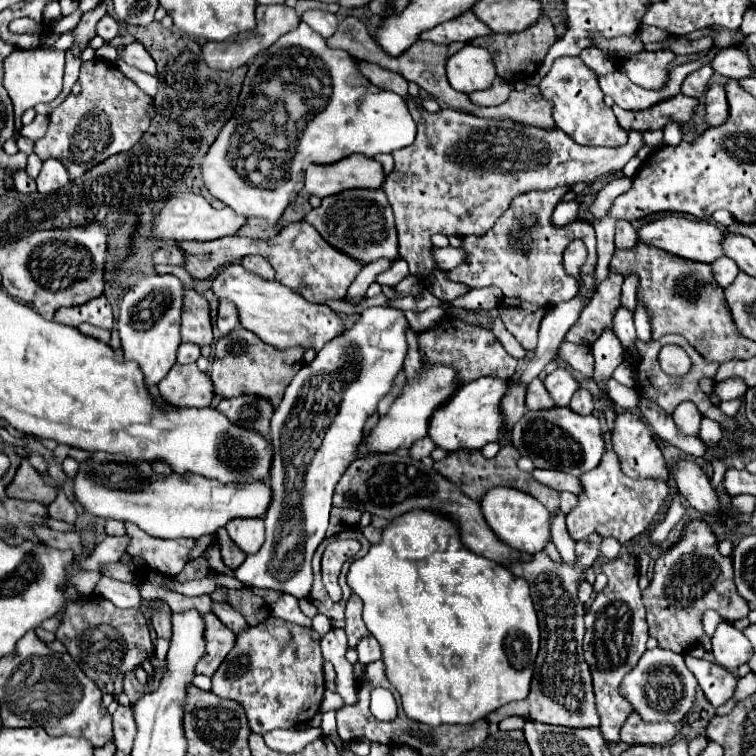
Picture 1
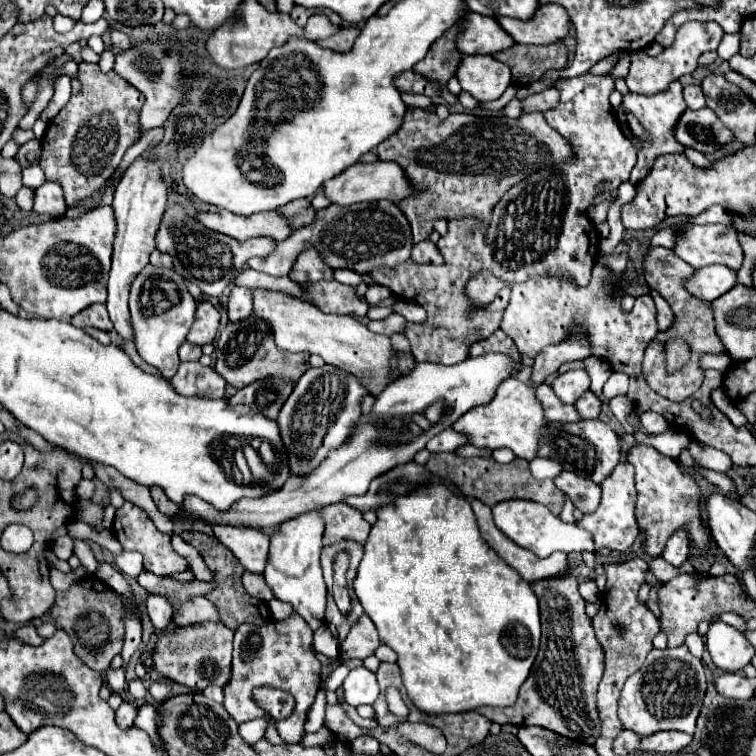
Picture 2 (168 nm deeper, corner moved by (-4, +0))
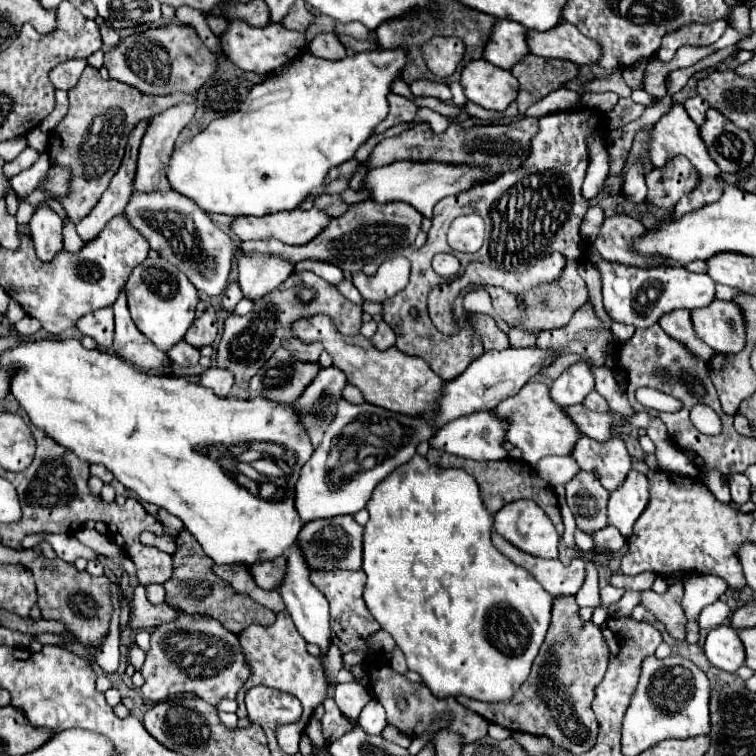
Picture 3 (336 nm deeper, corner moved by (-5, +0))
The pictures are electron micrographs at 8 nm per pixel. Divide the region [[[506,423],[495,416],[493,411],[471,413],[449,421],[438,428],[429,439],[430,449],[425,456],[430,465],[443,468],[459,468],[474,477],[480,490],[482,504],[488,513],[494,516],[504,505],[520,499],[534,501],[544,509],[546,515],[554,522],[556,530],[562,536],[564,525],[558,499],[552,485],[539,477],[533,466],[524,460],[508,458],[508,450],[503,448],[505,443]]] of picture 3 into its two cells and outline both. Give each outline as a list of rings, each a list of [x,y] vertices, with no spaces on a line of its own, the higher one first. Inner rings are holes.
[[[480,411],[471,413],[467,417],[460,417],[449,421],[448,424],[438,428],[429,439],[430,447],[441,449],[451,455],[476,461],[500,460],[508,457],[508,450],[503,448],[505,443],[506,423],[495,416],[493,411]]]
[[[430,447],[425,459],[427,459],[430,465],[443,468],[459,468],[466,471],[469,475],[472,475],[478,484],[482,504],[491,515],[494,516],[497,511],[500,511],[500,509],[508,503],[520,499],[528,499],[534,501],[534,503],[544,509],[546,515],[554,522],[559,535],[563,535],[562,533],[564,532],[565,527],[562,523],[563,519],[562,515],[560,515],[561,510],[554,489],[552,485],[549,485],[548,482],[539,477],[535,468],[526,464],[526,461],[508,457],[500,460],[476,461],[463,459],[463,457],[458,457],[457,455],[451,455],[451,453],[446,453],[435,447]]]

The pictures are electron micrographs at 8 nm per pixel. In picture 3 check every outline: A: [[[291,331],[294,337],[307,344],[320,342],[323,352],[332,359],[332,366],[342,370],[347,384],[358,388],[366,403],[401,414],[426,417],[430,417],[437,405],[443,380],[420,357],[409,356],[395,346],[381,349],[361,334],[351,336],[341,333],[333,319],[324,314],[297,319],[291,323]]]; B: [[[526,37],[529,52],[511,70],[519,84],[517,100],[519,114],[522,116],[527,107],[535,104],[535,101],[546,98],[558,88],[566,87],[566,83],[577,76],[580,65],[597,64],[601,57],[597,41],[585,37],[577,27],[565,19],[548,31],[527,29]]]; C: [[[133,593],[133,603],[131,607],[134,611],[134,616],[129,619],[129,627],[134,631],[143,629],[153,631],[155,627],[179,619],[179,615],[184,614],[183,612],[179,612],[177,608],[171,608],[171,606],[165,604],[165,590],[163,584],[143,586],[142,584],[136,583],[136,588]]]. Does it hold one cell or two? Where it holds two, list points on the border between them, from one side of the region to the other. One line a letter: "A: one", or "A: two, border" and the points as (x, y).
A: one
B: two, border (529, 52), (547, 58), (557, 57), (571, 60), (578, 66)
C: two, border (145, 586), (146, 597), (153, 604), (164, 604)

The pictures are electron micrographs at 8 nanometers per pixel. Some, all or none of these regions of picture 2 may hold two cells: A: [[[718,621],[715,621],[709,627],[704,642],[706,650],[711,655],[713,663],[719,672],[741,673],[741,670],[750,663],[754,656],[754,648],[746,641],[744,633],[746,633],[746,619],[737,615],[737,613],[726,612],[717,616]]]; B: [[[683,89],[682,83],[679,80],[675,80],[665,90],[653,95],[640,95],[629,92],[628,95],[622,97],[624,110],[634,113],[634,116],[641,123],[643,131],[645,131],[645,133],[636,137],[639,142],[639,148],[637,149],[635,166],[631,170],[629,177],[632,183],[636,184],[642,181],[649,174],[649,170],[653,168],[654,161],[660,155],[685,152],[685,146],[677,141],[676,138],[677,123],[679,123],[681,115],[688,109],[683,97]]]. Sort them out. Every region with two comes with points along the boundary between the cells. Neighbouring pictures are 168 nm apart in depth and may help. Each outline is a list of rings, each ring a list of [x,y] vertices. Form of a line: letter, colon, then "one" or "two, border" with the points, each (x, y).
A: two, border (718, 621), (721, 620), (743, 634)
B: one

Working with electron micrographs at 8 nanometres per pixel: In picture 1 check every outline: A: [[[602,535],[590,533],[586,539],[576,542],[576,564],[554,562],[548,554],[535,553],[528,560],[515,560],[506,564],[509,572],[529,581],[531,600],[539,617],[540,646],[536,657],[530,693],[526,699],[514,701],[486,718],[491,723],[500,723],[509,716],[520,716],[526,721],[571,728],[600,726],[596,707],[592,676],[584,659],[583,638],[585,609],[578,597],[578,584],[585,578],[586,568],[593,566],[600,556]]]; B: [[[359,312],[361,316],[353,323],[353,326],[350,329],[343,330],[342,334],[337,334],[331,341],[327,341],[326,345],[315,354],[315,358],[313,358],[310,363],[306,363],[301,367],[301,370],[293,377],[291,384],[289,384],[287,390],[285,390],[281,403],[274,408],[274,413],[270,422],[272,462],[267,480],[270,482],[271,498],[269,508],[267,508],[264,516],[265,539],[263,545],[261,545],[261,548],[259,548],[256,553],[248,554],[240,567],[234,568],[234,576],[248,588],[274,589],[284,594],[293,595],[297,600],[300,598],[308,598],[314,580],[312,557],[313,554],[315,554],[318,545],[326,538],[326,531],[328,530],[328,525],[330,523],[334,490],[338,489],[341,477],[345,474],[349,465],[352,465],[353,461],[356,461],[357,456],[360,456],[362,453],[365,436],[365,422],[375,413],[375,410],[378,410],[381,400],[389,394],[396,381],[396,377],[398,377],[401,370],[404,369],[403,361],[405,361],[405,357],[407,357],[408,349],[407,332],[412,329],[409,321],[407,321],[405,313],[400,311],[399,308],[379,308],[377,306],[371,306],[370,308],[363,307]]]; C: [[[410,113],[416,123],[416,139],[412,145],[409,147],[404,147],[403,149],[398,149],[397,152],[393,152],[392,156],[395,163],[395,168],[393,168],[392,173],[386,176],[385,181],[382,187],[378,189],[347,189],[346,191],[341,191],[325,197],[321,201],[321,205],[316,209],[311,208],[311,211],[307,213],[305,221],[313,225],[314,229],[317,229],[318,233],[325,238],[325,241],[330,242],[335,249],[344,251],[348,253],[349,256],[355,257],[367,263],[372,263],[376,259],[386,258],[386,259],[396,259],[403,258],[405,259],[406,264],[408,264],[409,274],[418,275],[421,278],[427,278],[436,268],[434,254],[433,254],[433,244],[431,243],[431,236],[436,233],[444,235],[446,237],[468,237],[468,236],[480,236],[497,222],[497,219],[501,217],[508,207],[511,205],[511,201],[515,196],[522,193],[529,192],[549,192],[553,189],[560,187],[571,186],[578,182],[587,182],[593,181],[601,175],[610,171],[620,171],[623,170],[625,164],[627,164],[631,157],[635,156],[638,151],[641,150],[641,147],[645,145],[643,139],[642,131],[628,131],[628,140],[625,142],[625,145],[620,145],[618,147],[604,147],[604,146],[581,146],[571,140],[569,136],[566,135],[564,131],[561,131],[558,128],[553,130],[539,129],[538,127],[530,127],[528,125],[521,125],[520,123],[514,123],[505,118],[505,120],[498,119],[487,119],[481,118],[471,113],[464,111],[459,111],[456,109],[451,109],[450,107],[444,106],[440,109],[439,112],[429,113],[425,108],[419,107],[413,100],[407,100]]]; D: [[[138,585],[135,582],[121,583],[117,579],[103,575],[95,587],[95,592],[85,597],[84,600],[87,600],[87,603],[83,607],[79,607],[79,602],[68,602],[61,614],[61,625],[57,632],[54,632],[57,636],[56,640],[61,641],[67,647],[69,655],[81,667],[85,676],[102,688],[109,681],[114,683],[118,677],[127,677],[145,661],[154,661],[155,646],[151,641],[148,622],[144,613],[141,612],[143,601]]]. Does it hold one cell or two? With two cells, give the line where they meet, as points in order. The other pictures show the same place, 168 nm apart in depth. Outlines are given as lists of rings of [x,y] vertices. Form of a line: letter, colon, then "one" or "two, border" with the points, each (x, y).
A: one
B: one
C: two, border (381, 188), (384, 190), (393, 213), (397, 234), (398, 257)
D: two, border (94, 593), (101, 594), (120, 608), (140, 610)

